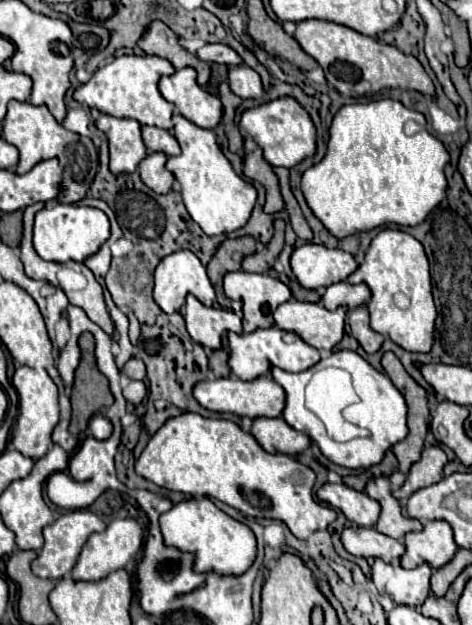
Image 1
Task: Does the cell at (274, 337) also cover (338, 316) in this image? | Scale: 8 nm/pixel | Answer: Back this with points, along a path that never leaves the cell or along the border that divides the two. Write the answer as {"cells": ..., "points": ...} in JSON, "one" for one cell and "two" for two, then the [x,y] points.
{"cells":"two","points":[[275,326],[280,328],[280,330],[298,334],[304,342],[317,348],[323,355]]}

